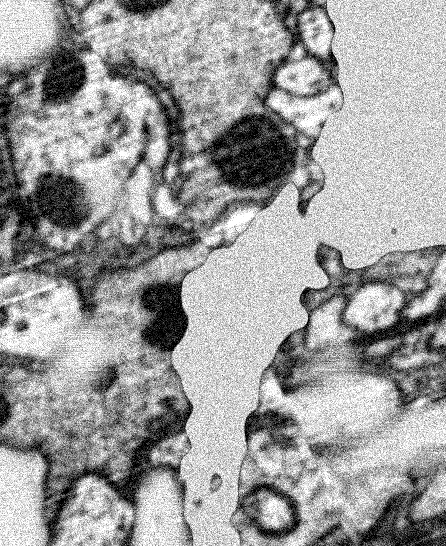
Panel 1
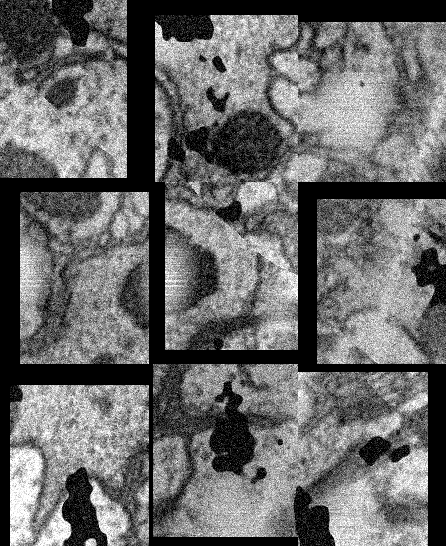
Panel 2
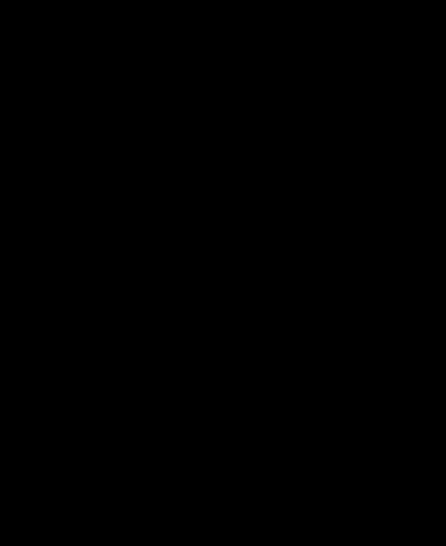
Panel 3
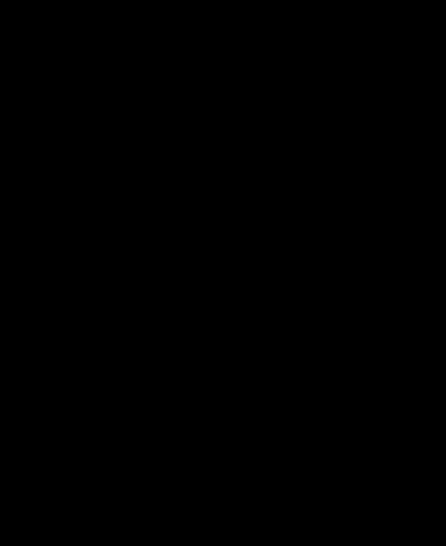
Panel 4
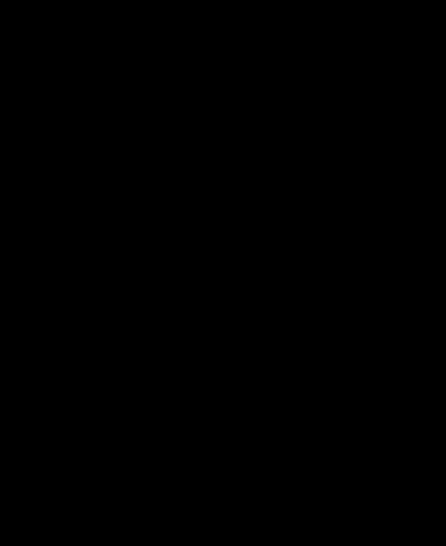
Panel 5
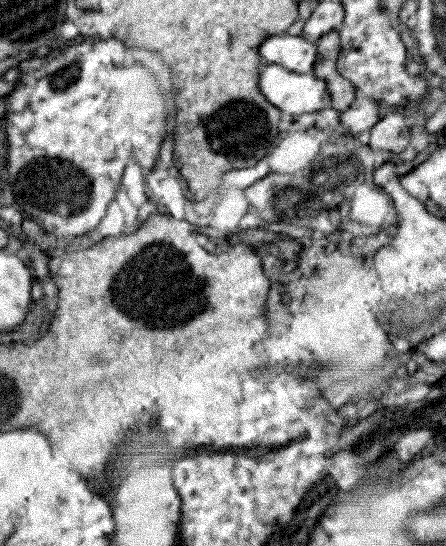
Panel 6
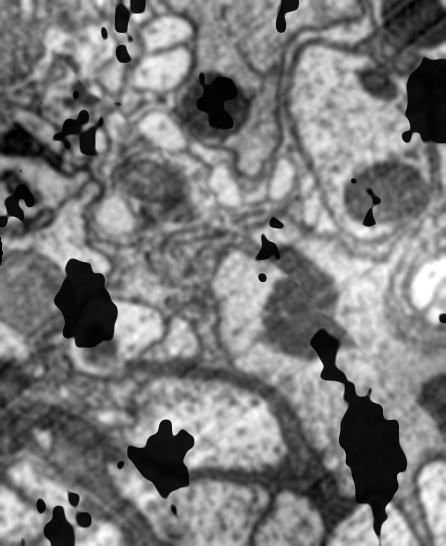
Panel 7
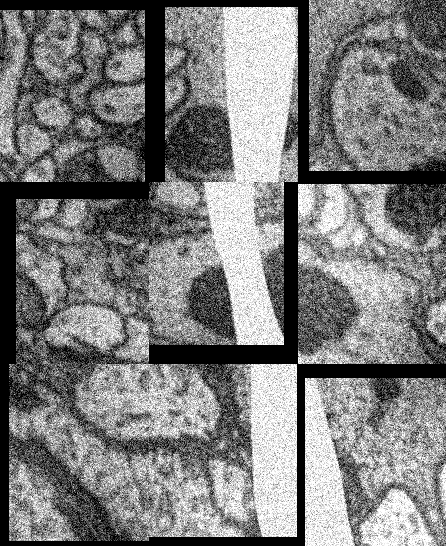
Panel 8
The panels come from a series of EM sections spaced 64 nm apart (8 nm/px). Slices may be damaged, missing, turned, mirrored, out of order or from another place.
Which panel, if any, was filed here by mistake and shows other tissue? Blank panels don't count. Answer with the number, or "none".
none

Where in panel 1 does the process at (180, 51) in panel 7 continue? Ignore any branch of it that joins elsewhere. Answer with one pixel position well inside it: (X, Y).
(317, 117)

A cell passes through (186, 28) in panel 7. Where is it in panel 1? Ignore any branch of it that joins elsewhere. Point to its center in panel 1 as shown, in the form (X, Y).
(306, 77)

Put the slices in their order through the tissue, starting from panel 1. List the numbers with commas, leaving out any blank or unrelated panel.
1, 8, 2, 6, 7

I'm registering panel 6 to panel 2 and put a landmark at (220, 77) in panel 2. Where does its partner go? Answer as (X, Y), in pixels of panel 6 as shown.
(213, 66)

